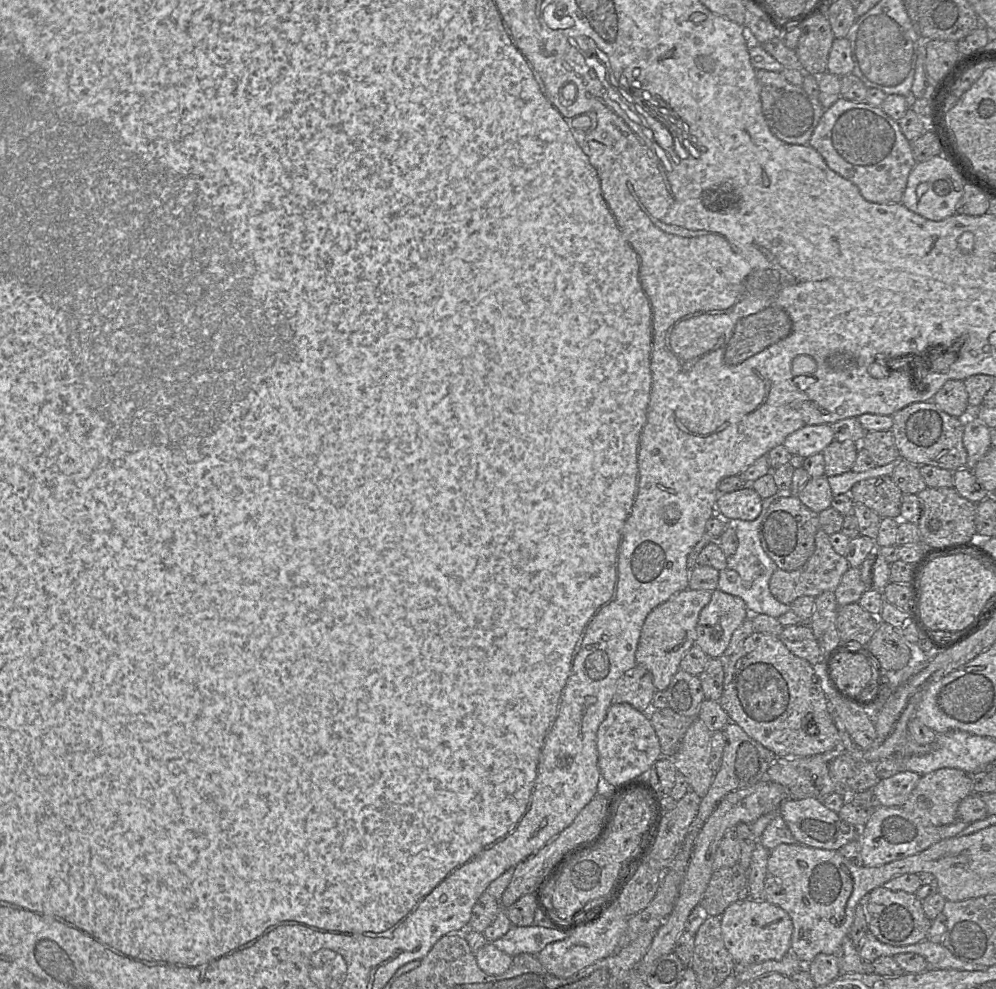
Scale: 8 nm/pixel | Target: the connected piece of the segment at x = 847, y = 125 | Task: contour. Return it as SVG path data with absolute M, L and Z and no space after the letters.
M840 97L825 109L807 144L820 153L831 170L856 185L867 201L881 204L901 203L908 175L916 161L911 143L902 133L898 121L888 116L880 106L852 102Z

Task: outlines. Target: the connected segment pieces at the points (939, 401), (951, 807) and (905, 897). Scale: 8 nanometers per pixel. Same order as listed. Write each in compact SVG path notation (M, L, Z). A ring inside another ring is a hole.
M948 380L934 395L933 401L941 410L957 418L971 414L963 380Z
M941 768L922 775L917 785L902 805L907 812L927 820L936 827L952 824L958 820L957 808L961 800L972 793L972 776L956 768Z
M883 887L871 891L861 901L867 913L868 932L878 941L893 947L904 947L920 943L927 938L931 920L922 908L922 901L915 894L893 892Z

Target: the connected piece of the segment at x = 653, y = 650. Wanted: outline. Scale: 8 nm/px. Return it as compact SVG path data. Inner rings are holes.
M686 589L654 608L646 617L635 653L637 666L647 668L657 691L667 690L680 670L680 662L696 643L696 626L701 610L710 602L713 591Z

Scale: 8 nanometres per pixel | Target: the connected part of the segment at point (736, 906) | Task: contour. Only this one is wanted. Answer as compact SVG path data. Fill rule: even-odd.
M751 898L731 904L720 916L725 948L738 964L759 964L780 960L791 951L793 923L781 907Z

